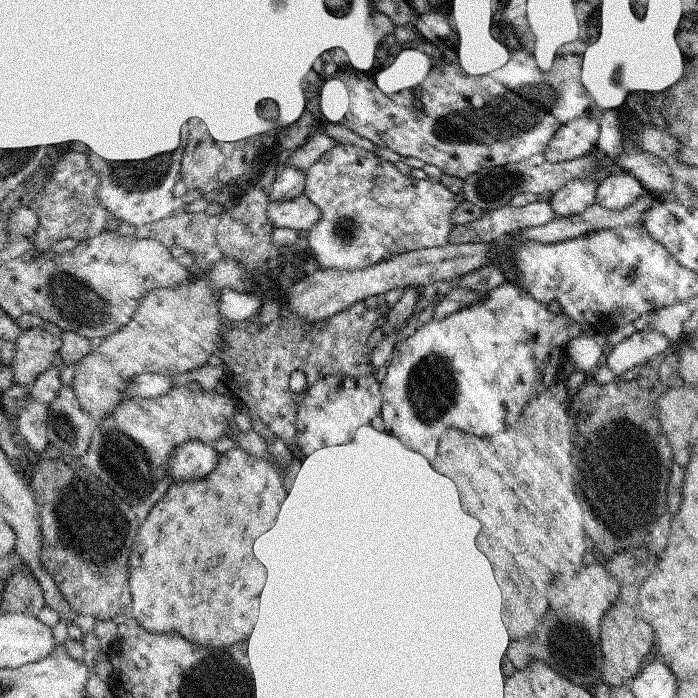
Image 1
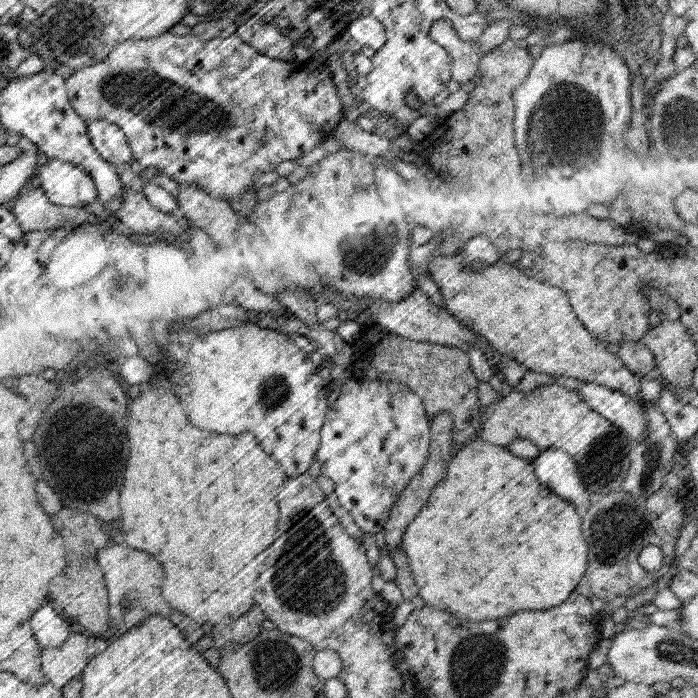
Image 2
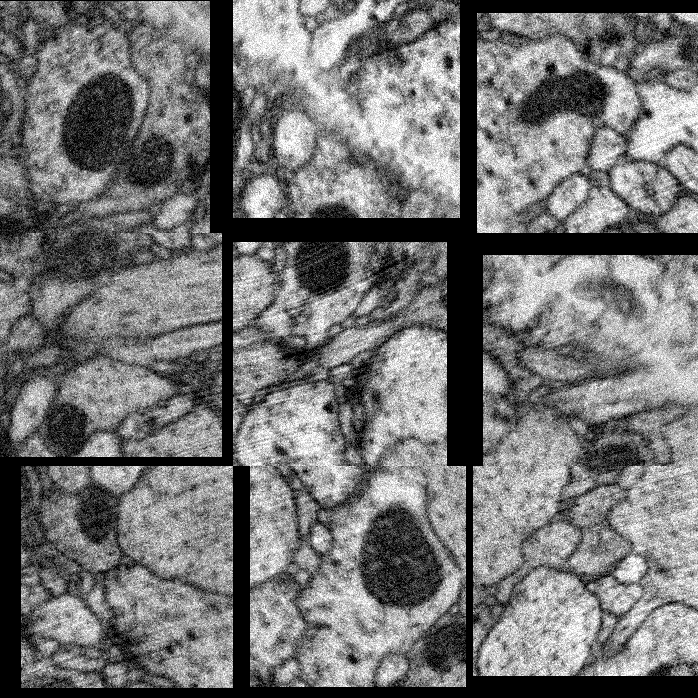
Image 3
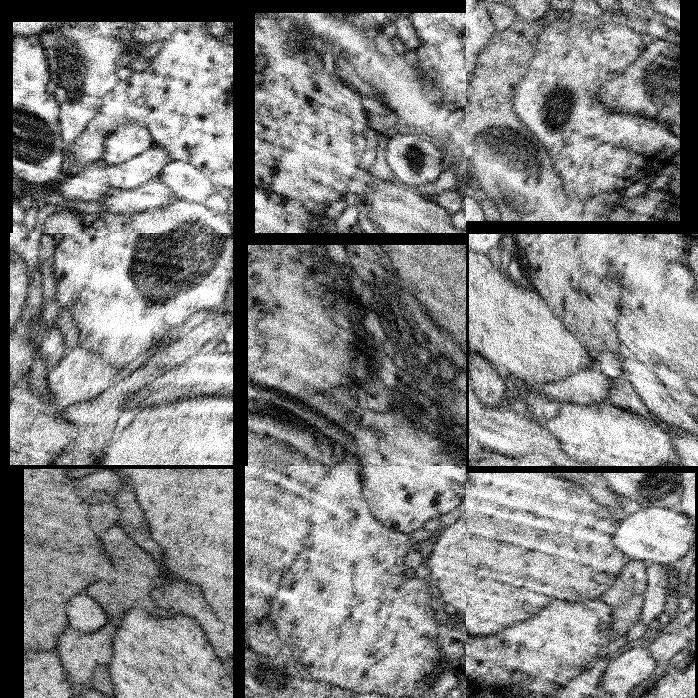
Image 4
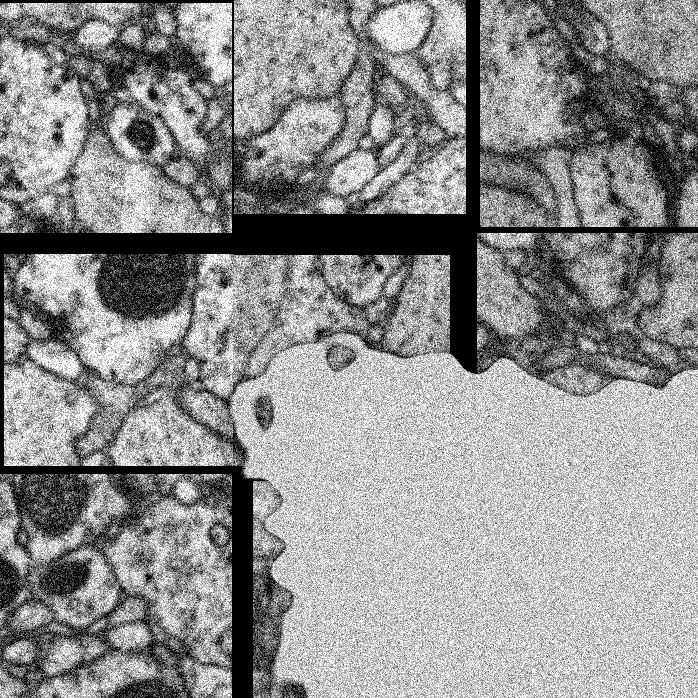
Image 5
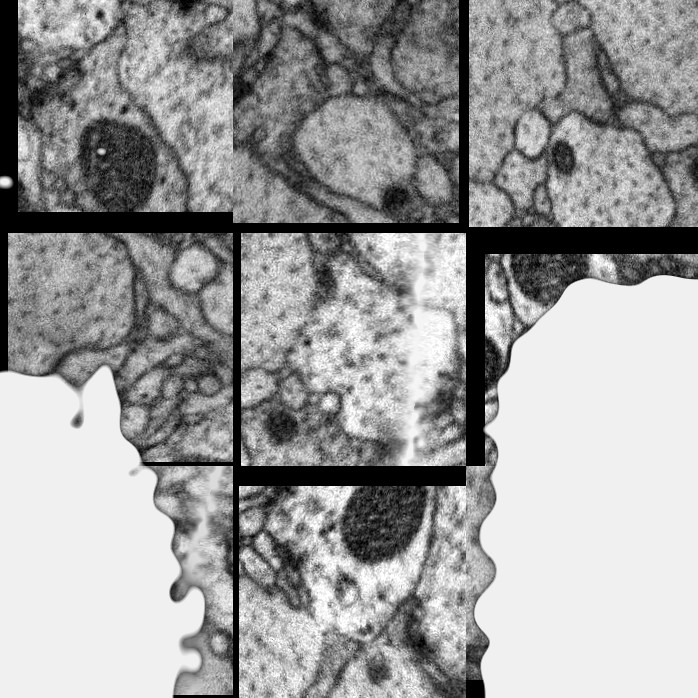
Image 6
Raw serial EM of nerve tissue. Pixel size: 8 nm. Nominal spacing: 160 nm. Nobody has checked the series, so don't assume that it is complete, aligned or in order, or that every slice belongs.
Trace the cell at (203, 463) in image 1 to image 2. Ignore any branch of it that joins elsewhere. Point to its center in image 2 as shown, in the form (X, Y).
(559, 472)

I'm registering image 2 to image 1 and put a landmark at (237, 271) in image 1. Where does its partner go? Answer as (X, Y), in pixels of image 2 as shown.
(465, 267)

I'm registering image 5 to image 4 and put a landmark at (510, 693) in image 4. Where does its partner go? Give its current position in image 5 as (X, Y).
(259, 199)

